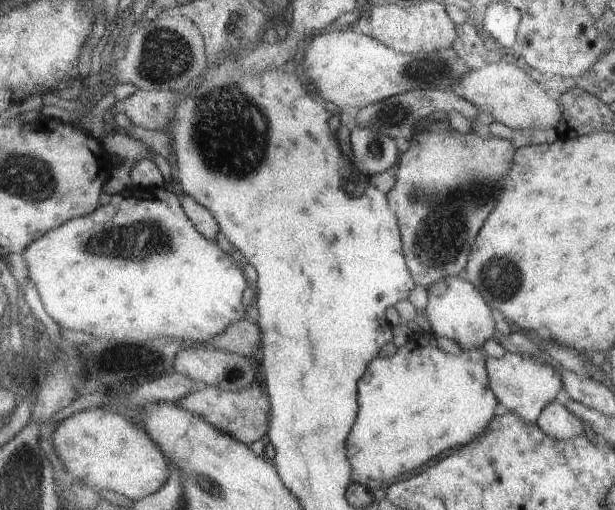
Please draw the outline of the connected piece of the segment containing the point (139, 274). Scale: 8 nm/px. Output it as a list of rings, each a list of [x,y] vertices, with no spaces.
[[[161,187],[129,188],[112,195],[107,205],[101,205],[88,217],[79,217],[67,221],[61,228],[51,229],[51,234],[31,243],[23,257],[28,277],[36,284],[47,312],[61,329],[79,330],[108,339],[153,340],[171,336],[207,344],[209,338],[225,332],[231,322],[245,318],[243,294],[249,286],[245,274],[216,243],[209,242],[198,231],[179,197]]]

